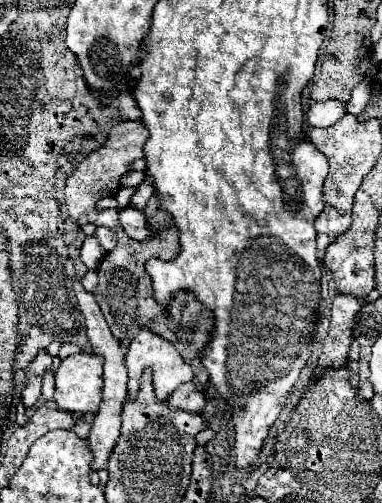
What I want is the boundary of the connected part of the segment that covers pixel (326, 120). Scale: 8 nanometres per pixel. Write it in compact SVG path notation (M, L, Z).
M340 100L314 102L308 110L308 122L318 128L328 128L336 124L346 114L346 104Z

